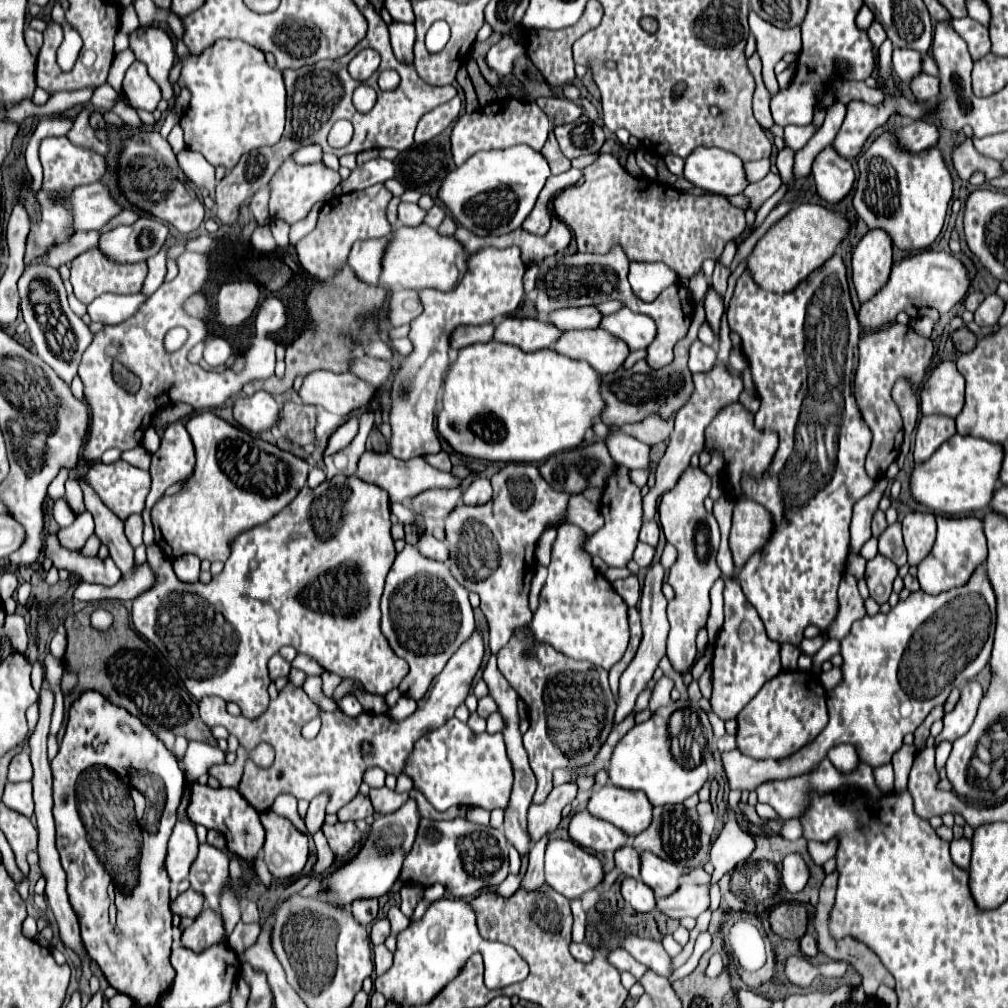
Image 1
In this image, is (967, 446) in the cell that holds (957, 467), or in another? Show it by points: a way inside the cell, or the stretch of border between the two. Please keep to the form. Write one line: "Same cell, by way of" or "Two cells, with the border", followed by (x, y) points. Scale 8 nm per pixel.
Same cell, by way of (958, 457)

